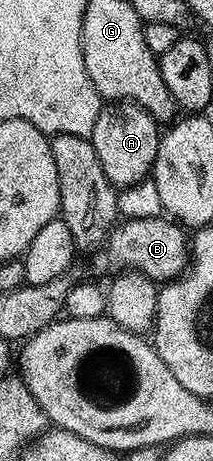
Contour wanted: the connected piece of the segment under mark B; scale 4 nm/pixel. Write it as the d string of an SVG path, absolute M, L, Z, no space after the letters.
M162 215L124 219L111 229L102 245L99 264L111 274L140 272L156 282L178 280L189 267L189 236L186 234L184 225Z

